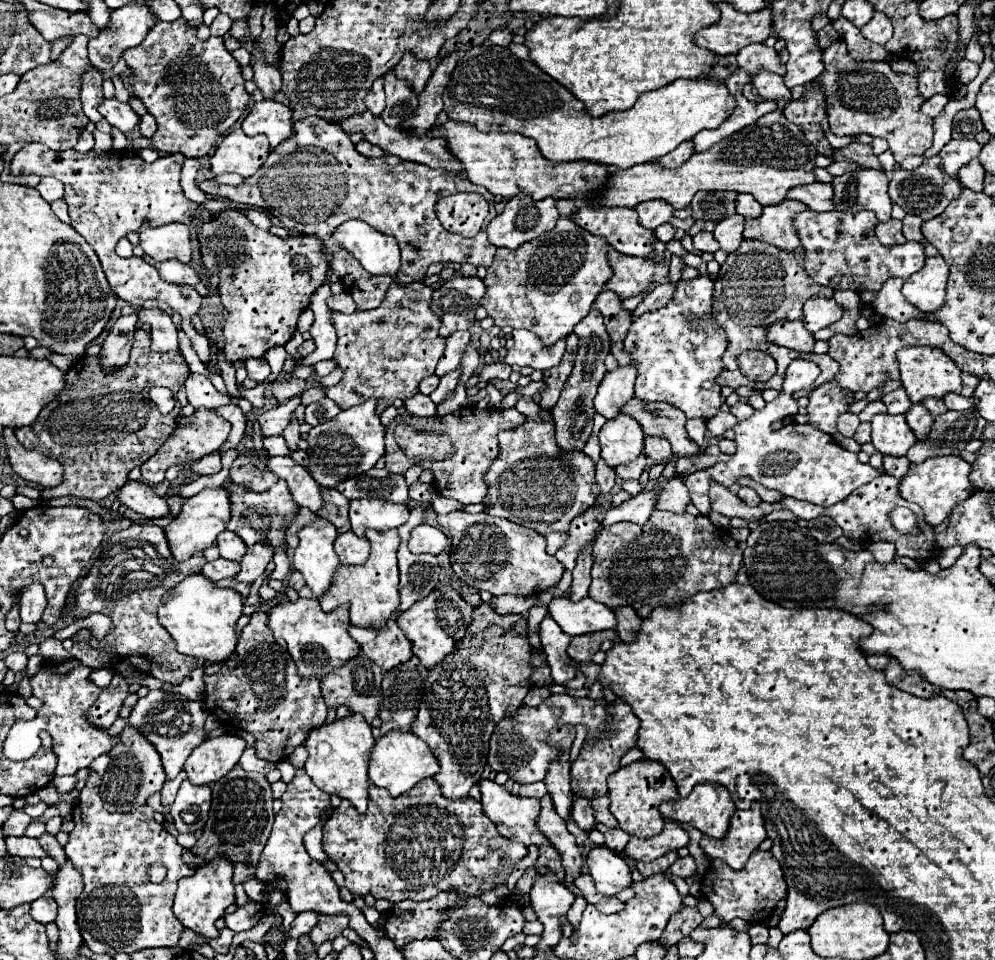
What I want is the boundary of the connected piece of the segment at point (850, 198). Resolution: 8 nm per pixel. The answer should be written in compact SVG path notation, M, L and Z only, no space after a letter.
M852 170L842 176L836 176L832 182L834 188L834 210L872 210L880 222L890 220L890 196L888 196L888 178L880 170Z

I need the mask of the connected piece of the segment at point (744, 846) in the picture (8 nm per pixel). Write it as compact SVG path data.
M752 802L748 810L736 810L730 818L730 826L724 838L716 840L702 836L700 848L706 856L726 862L734 870L742 870L750 854L766 838L764 820L760 814L760 804Z

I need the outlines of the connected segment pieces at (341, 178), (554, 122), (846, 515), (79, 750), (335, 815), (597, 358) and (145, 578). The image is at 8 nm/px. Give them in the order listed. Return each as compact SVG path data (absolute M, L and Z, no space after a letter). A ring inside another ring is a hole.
M312 116L312 118L304 118L304 120L296 122L294 126L296 126L296 132L288 140L284 140L284 144L278 144L270 152L270 156L266 158L262 168L254 176L246 178L240 186L224 186L224 184L216 184L214 180L204 180L200 184L200 190L204 190L210 196L216 196L216 198L228 198L228 200L242 202L242 204L248 204L248 206L264 208L270 214L274 214L286 230L290 230L294 234L316 236L324 244L324 256L330 258L330 272L336 274L344 282L344 288L354 298L358 310L372 310L372 308L380 306L380 302L382 302L382 298L388 290L388 284L392 282L392 276L372 276L372 274L364 272L360 268L360 264L356 264L356 260L350 260L350 254L330 252L332 230L336 226L340 226L340 222L346 222L350 218L364 220L366 224L370 224L378 232L394 236L398 240L400 250L402 250L402 266L396 274L396 280L400 284L410 284L410 282L416 282L416 280L424 280L426 268L430 264L436 264L436 262L458 262L458 264L468 262L468 264L486 266L486 268L492 264L496 246L492 246L490 240L488 240L486 224L482 226L478 236L462 238L458 234L452 234L452 232L444 230L438 216L436 216L436 210L434 210L436 202L440 198L458 194L458 192L478 192L490 204L490 216L486 220L486 222L490 222L496 216L496 212L494 212L496 202L494 202L494 196L484 186L476 186L468 178L448 176L440 168L434 170L434 168L428 168L424 164L406 162L406 160L400 160L400 158L388 156L388 154L382 156L382 158L360 156L360 152L356 152L356 148L352 144L350 136L334 122L326 122L326 120L320 120L320 118ZM386 166L390 166L394 172L386 172Z
M480 44L470 48L456 64L452 78L442 94L444 112L450 120L468 122L480 132L518 132L528 138L534 138L540 152L552 162L572 162L572 160L592 160L616 168L632 168L642 162L652 162L670 150L674 150L684 140L692 140L700 130L718 128L734 110L736 102L730 96L724 84L712 80L674 80L658 90L644 92L638 96L638 102L630 110L608 112L600 118L592 118L580 100L572 96L562 84L542 72L534 62L520 60L510 52L510 48Z
M882 474L882 476L878 476L876 480L864 484L864 486L858 488L856 492L852 492L852 494L848 496L848 500L842 500L840 504L834 504L832 508L820 508L820 506L814 506L814 504L808 504L808 502L792 500L792 498L782 498L780 504L782 504L784 508L788 508L790 512L794 512L798 518L804 518L804 520L812 520L812 518L820 516L820 512L822 512L822 514L830 516L830 518L844 530L844 536L846 536L846 538L862 540L862 542L864 542L864 538L866 538L866 540L872 540L872 542L886 540L886 542L892 542L892 544L896 546L896 554L898 554L898 556L908 556L908 558L916 560L916 556L920 556L920 554L918 554L918 552L920 552L920 546L916 546L916 536L902 536L902 534L898 534L898 532L892 528L890 520L888 520L890 510L896 506L910 508L910 510L916 514L918 526L920 526L922 533L925 535L926 538L924 538L924 540L926 541L931 541L930 538L933 537L934 530L930 525L925 523L923 511L920 506L902 500L903 498L899 495L898 490L899 484L900 482L898 482L894 476Z
M66 658L56 664L44 664L34 676L30 676L32 696L42 700L42 708L38 710L34 722L40 730L46 730L52 736L52 750L58 756L56 776L76 774L80 768L88 768L92 760L102 754L108 754L120 736L110 736L106 728L96 728L88 722L86 710L92 708L96 696L100 696L102 688L96 686L90 678L92 668L84 666L78 658Z
M424 780L410 792L396 798L392 798L384 788L370 784L370 802L366 814L358 814L348 800L342 800L342 804L324 822L322 832L322 848L344 874L346 888L354 896L372 894L376 900L386 898L390 902L422 902L438 892L480 896L494 890L494 886L504 884L516 864L528 854L524 844L512 842L496 832L494 824L482 814L482 804L478 800L470 796L464 800L448 800L442 796L440 786L434 780Z
M592 308L590 314L582 322L576 324L574 334L580 338L574 370L572 370L570 378L566 380L566 386L560 394L558 404L552 408L552 418L554 418L554 426L556 426L556 442L564 452L582 450L584 444L588 442L588 436L592 432L592 420L596 416L592 400L596 396L600 380L606 374L604 358L610 352L610 338L604 328L604 320L600 320L600 312L596 312L596 308Z
M132 524L130 528L112 534L110 540L104 542L100 558L94 562L92 570L76 590L78 618L84 618L92 612L102 612L114 622L114 630L106 636L106 640L98 644L92 638L90 646L110 650L128 664L162 682L180 684L194 668L202 668L204 662L184 656L176 650L172 636L168 636L168 630L160 626L156 612L164 594L170 592L180 580L198 574L204 564L206 558L202 552L194 554L186 562L172 560L172 552L160 526Z

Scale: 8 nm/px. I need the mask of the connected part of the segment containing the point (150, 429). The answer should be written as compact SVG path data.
M136 330L134 346L126 366L106 372L100 356L78 358L66 376L66 390L44 408L32 426L16 428L18 442L58 460L64 466L64 480L56 488L42 490L42 498L76 496L100 502L128 480L128 472L142 466L174 432L178 408L170 414L160 414L148 400L152 386L166 386L178 394L190 370L176 352L150 352L150 332Z

